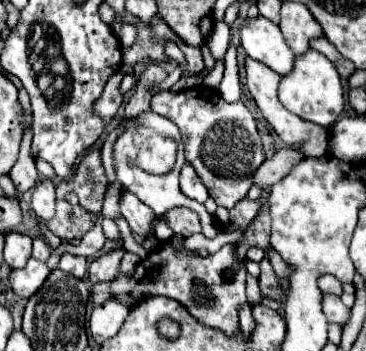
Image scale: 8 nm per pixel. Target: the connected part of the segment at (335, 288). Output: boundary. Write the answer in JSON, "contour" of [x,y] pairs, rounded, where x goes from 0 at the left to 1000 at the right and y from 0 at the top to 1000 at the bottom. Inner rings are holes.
{"contour":[[[907,783],[874,789],[874,795],[869,795],[869,812],[874,812],[880,835],[907,835],[907,840],[918,840],[918,846],[929,846],[929,840],[940,835],[940,829],[934,829],[934,806],[929,806],[918,789],[907,789]]]}

